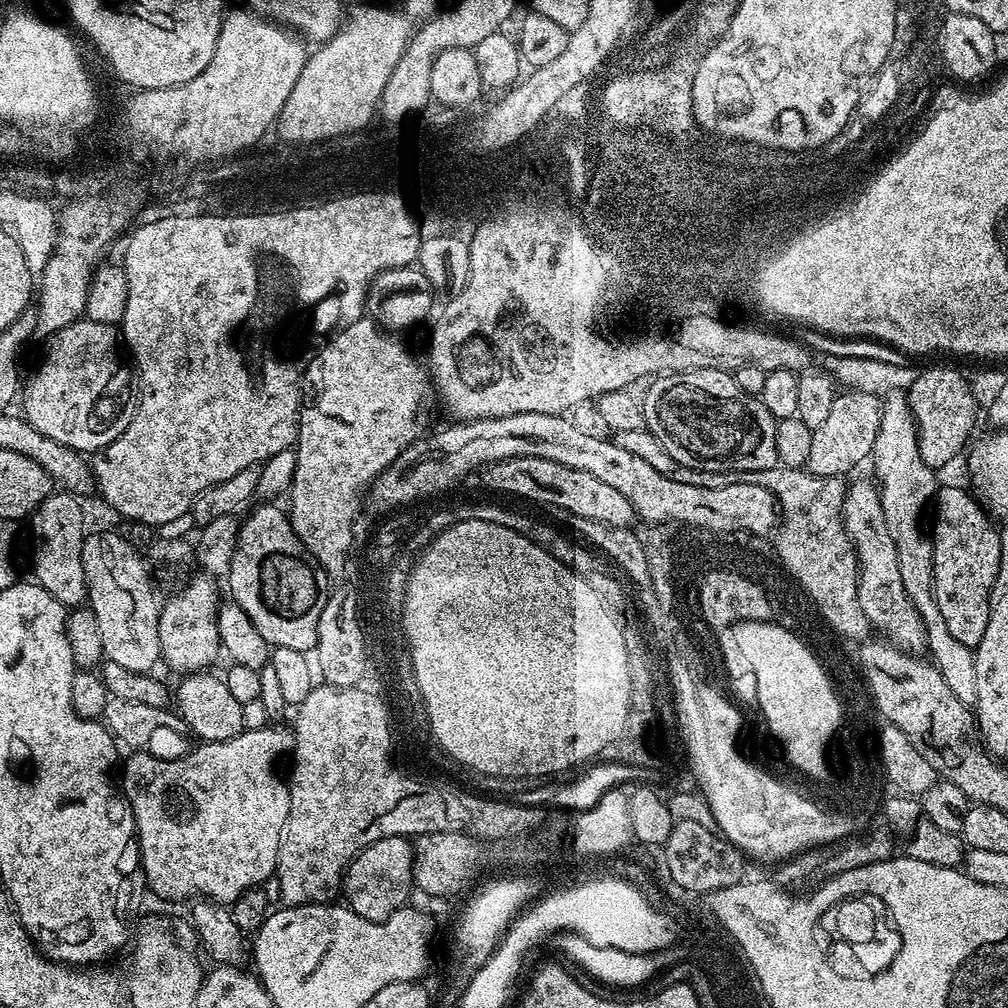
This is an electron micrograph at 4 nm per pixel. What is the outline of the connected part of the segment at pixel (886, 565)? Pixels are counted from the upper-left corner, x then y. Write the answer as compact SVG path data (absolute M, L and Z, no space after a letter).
M868 480L851 481L848 496L844 499L844 529L856 547L856 561L863 565L861 591L867 597L864 602L866 618L873 629L881 628L883 635L903 652L920 654L926 648L926 630L914 602L902 586L902 573L898 571L898 550L894 550L894 538L886 530L886 514L882 514L880 489Z

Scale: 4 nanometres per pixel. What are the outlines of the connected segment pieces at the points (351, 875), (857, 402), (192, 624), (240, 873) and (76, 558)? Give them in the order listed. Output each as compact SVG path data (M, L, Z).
M387 836L366 846L348 864L342 896L347 907L367 920L385 920L409 903L413 845L403 836Z
M844 390L833 398L833 409L827 415L826 422L818 429L812 430L810 456L806 465L807 471L813 472L816 476L839 476L847 477L847 472L852 472L860 463L867 461L872 455L872 447L880 433L880 410L882 400L874 393L857 392Z
M199 574L189 584L184 584L172 597L160 606L158 634L160 635L160 658L179 674L195 674L211 669L216 659L221 659L218 614L222 597L216 589L217 581L211 575Z
M267 726L262 729L242 731L234 738L226 738L226 742L200 742L184 756L173 760L152 757L147 750L136 750L131 753L132 757L124 764L122 791L128 797L136 819L136 839L140 850L142 871L150 892L161 896L164 900L184 900L187 896L192 896L191 898L207 898L215 904L231 906L244 892L261 887L264 880L274 875L278 858L278 842L282 838L282 826L286 826L286 818L290 814L288 786L282 776L276 773L276 763L279 762L280 756L287 757L291 753L294 735L291 727L280 727L284 726Z
M54 492L39 505L30 520L35 583L42 585L65 608L83 605L88 593L85 567L82 566L82 546L86 529L79 502L81 501L69 492Z

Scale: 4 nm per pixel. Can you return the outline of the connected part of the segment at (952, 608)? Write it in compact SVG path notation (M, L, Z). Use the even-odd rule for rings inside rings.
M943 485L934 497L937 516L932 528L930 524L934 550L932 589L950 635L974 650L982 642L982 634L986 634L986 622L990 622L990 594L1000 565L1000 532L988 521L989 513L980 501L964 488Z

